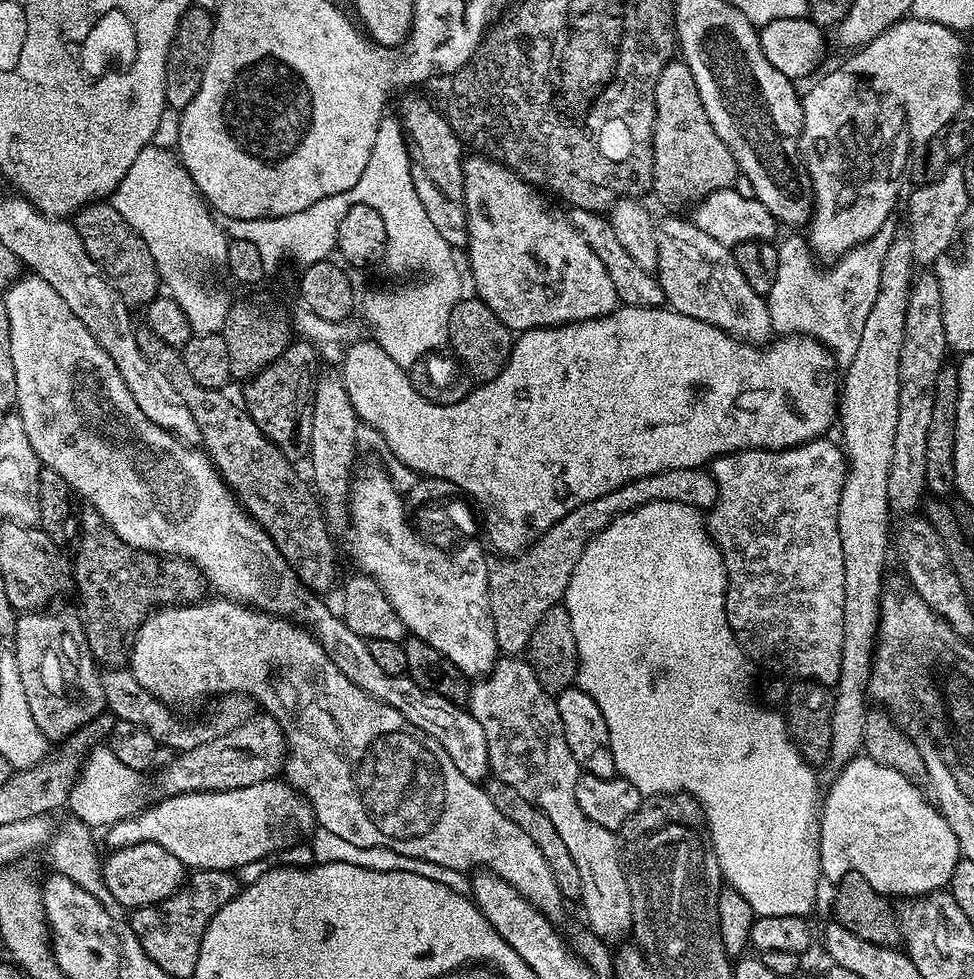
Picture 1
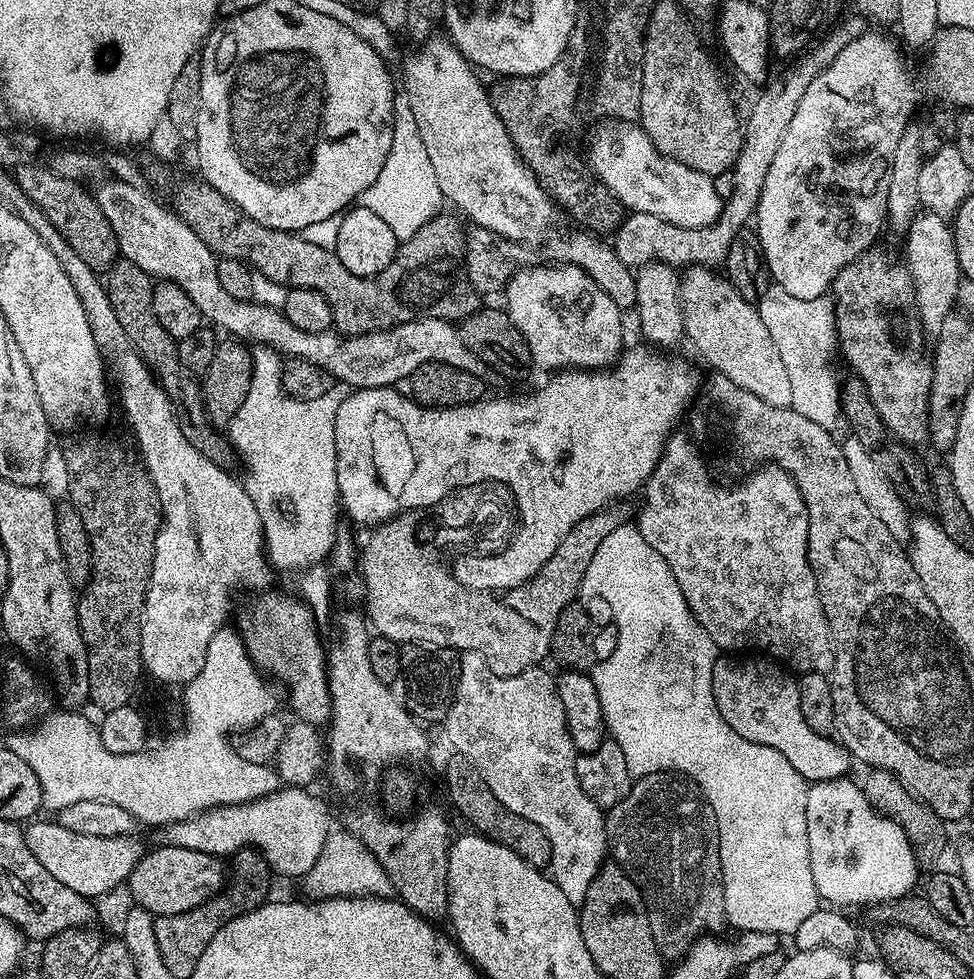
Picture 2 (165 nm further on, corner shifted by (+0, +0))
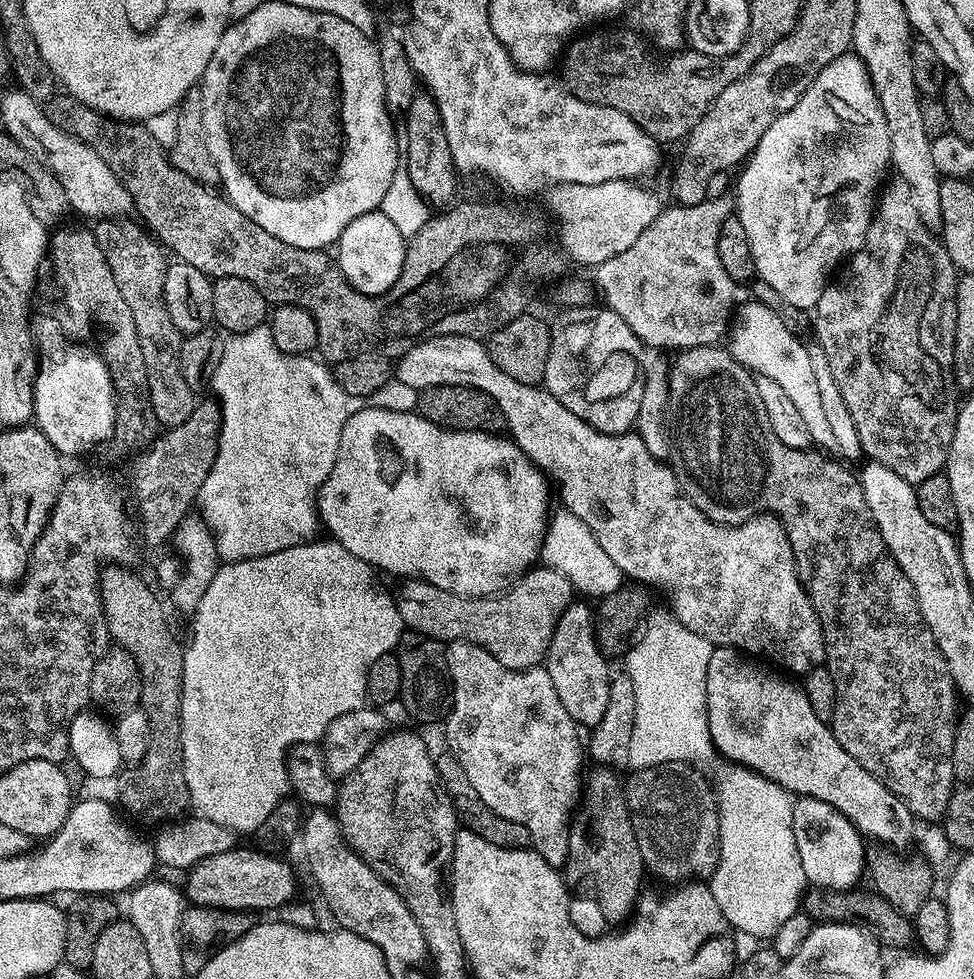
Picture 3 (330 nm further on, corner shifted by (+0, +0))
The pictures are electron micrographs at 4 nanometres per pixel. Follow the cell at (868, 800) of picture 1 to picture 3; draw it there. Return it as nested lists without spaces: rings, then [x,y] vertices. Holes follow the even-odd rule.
[[[800,796],[793,806],[793,832],[798,858],[801,859],[802,870],[805,871],[809,885],[839,892],[855,889],[859,885],[856,883],[859,882],[860,875],[863,877],[866,872],[866,844],[852,823],[841,812],[834,810],[834,806],[826,802],[818,802],[818,798]]]

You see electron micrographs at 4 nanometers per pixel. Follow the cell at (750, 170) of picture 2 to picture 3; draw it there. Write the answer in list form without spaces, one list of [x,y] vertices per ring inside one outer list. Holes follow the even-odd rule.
[[[704,199],[694,206],[683,208],[680,206],[665,207],[658,214],[658,218],[654,218],[654,222],[650,222],[650,226],[646,226],[646,230],[642,230],[642,234],[638,234],[632,246],[622,250],[622,254],[614,254],[614,258],[610,258],[606,262],[595,265],[596,280],[594,279],[594,288],[597,293],[604,295],[603,303],[611,312],[616,314],[618,318],[630,326],[630,330],[640,339],[641,345],[652,348],[676,348],[675,350],[687,350],[689,348],[707,348],[716,346],[721,343],[720,338],[729,331],[729,321],[732,318],[733,311],[738,304],[736,291],[738,285],[736,281],[730,278],[730,274],[726,274],[726,269],[722,267],[722,261],[718,259],[718,230],[722,230],[722,222],[726,222],[726,218],[730,215],[730,204],[727,199],[710,200]]]

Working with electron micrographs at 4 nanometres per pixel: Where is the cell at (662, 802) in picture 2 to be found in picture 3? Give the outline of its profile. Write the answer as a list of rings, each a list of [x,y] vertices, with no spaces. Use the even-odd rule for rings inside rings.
[[[666,762],[658,766],[635,769],[624,784],[624,797],[628,807],[630,826],[634,826],[634,838],[642,854],[642,862],[649,877],[657,876],[668,886],[679,886],[685,882],[700,882],[711,877],[719,862],[719,806],[714,784],[703,776],[695,764]]]

